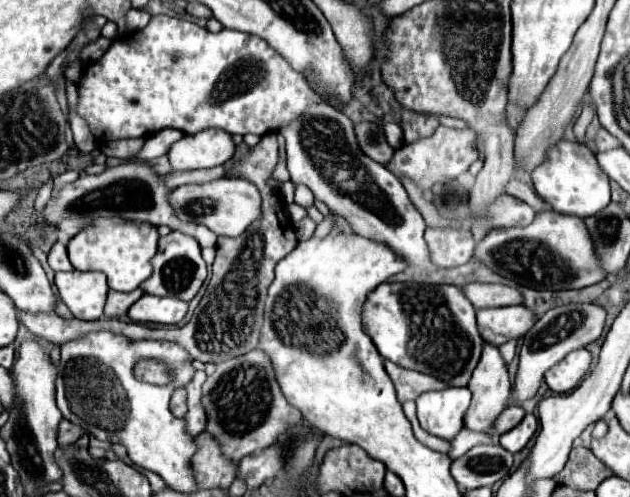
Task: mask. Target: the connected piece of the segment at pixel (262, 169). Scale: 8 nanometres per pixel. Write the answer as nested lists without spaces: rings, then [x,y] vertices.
[[[276,131],[266,133],[258,145],[254,145],[242,159],[234,161],[228,177],[242,177],[254,183],[262,195],[262,217],[254,221],[242,235],[238,237],[218,237],[218,251],[212,265],[212,279],[200,301],[194,317],[180,329],[180,327],[146,327],[142,323],[132,321],[118,321],[118,319],[96,319],[96,321],[82,321],[82,319],[62,319],[56,313],[28,313],[18,311],[20,323],[36,337],[44,337],[50,343],[66,343],[86,335],[90,331],[112,331],[132,339],[160,339],[180,343],[192,359],[202,363],[220,363],[238,355],[252,351],[258,343],[258,333],[262,325],[262,311],[264,299],[270,283],[274,281],[274,267],[280,259],[284,259],[298,244],[296,234],[290,227],[290,221],[284,213],[282,199],[278,191],[268,183],[278,163],[278,141]]]

